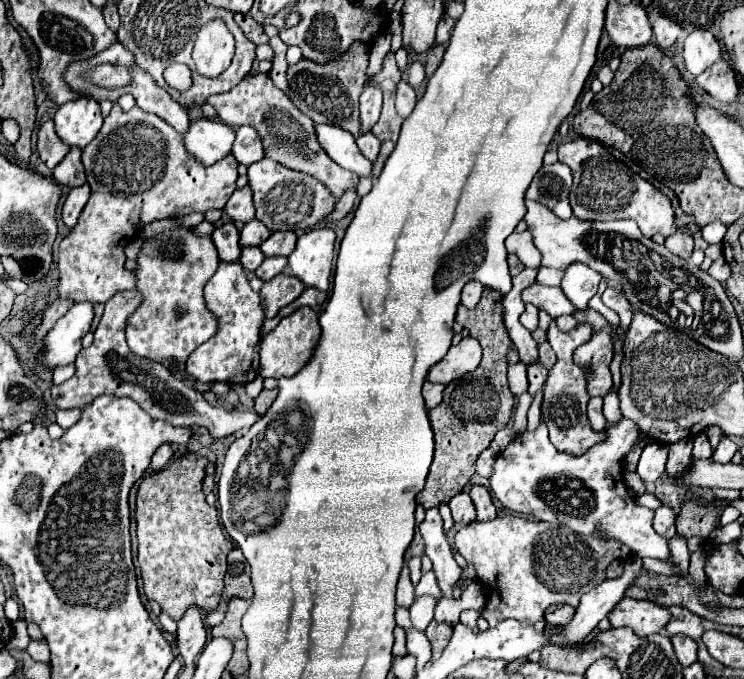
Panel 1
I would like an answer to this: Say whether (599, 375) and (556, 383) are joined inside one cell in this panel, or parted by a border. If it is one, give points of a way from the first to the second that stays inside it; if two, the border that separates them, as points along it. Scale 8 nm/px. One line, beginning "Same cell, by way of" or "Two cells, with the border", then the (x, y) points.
Two cells, with the border (591, 337), (591, 339), (588, 339), (585, 343), (582, 343), (573, 354), (573, 362), (577, 366), (580, 366), (586, 372), (586, 389), (590, 397)

